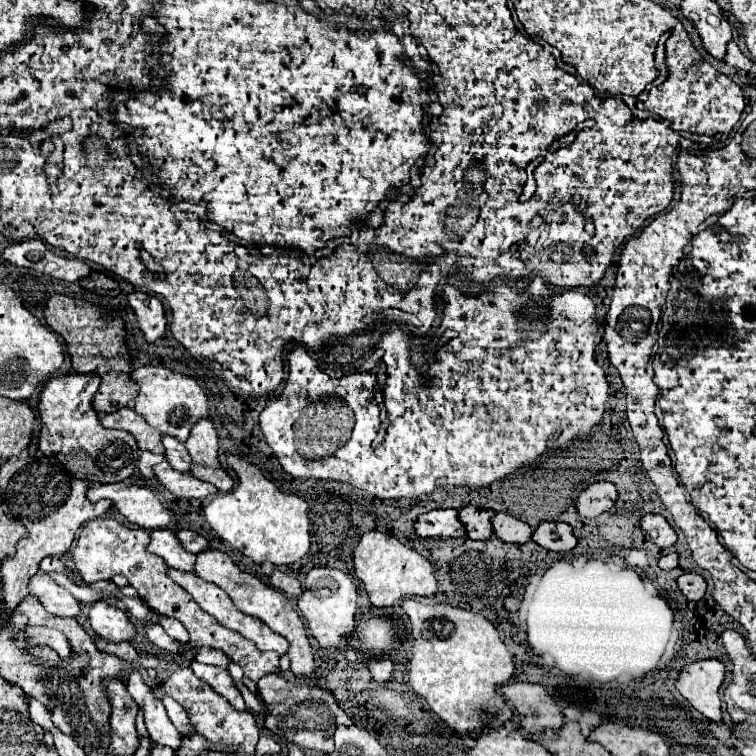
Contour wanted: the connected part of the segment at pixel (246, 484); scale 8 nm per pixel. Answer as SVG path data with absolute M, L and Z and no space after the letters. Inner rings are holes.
M227 455L227 465L237 475L237 487L225 495L215 495L215 499L205 505L203 513L209 527L255 563L269 561L273 565L289 565L299 561L311 545L309 505L301 497L281 493L255 465L237 455Z

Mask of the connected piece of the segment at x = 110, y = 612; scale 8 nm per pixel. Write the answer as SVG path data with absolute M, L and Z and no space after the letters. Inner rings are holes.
M93 603L91 611L89 611L89 621L91 621L93 631L99 637L109 639L113 643L129 641L129 639L135 637L135 627L127 619L127 613L123 613L115 605Z

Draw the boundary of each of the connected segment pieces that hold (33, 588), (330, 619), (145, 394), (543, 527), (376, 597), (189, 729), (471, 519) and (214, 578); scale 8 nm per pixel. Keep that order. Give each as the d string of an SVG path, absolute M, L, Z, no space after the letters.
M35 573L29 579L29 595L37 597L47 613L57 617L77 617L81 603L63 587L59 587L47 573Z
M315 567L307 573L305 579L305 591L297 599L297 607L301 615L309 621L311 635L317 639L321 649L327 651L339 651L345 647L345 637L353 633L355 629L355 613L357 613L357 587L353 583L353 577L329 569L329 567Z
M139 367L131 373L131 379L139 385L139 393L133 401L135 413L139 413L151 427L163 435L171 435L179 441L187 441L191 427L207 417L207 395L193 377L173 373L167 367Z
M543 521L533 533L533 541L549 551L571 551L577 545L571 525L559 521Z
M379 531L365 533L359 543L353 547L353 573L363 583L371 605L375 607L391 607L397 601L417 595L429 597L437 591L437 581L433 577L433 565L423 559L415 549L401 545L395 537Z
M169 696L163 697L161 702L166 708L170 721L182 735L189 735L194 731L186 711L179 703L173 701Z
M465 505L459 509L459 521L463 521L463 527L469 539L489 539L489 535L493 533L493 527L491 527L493 515L495 511L477 509L473 505Z
M207 549L203 553L197 555L197 563L195 563L195 573L199 577L203 577L205 581L209 583L215 583L217 587L221 587L229 597L231 601L235 603L235 607L247 615L253 615L253 617L259 617L267 627L271 627L271 631L283 635L287 641L289 641L289 659L291 659L291 673L295 677L307 677L313 673L315 669L315 663L313 663L313 651L311 651L311 645L309 645L309 639L307 639L307 633L303 629L303 621L301 617L297 615L293 603L283 595L279 593L277 589L265 585L261 579L249 575L249 573L243 573L239 571L239 567L231 561L231 557L223 551L215 551L215 549Z

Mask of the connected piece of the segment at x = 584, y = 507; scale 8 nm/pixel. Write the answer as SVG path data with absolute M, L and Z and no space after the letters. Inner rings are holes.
M597 481L581 491L575 507L577 507L577 513L581 517L593 519L593 517L609 511L615 501L617 501L615 485L609 481Z

